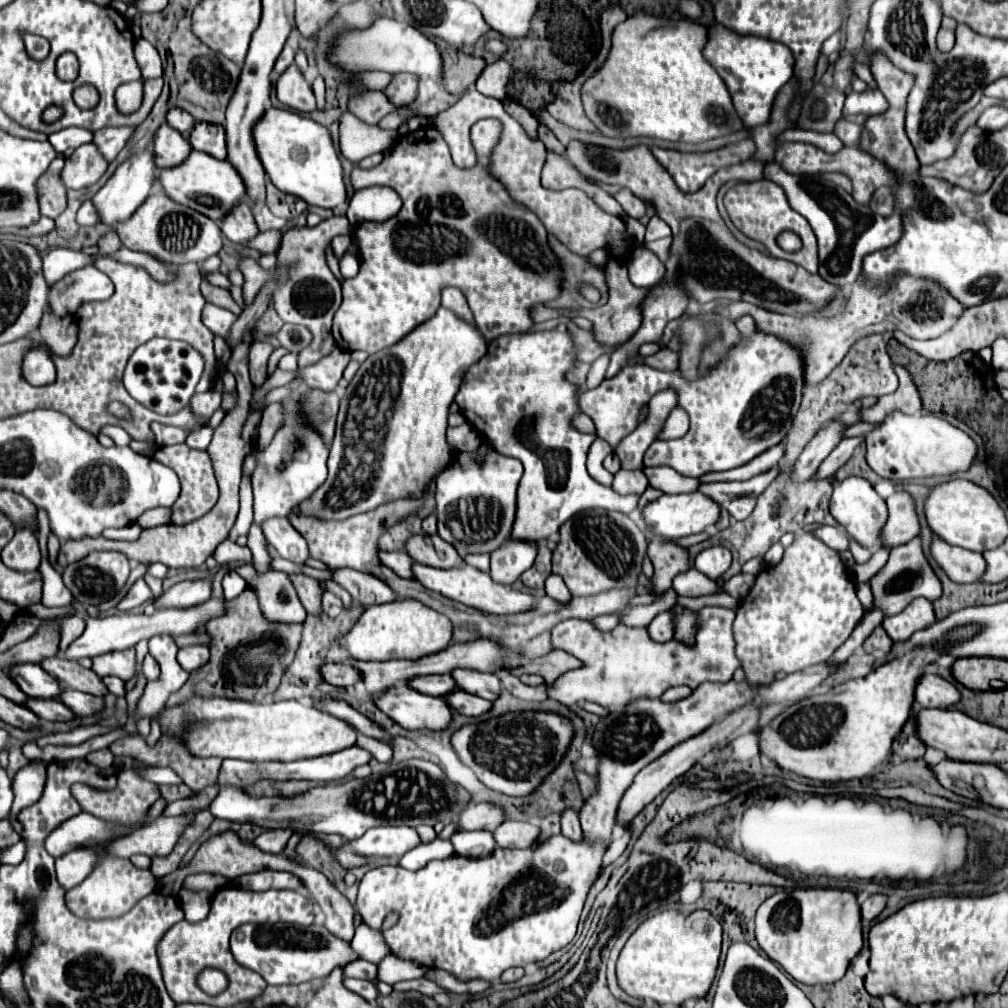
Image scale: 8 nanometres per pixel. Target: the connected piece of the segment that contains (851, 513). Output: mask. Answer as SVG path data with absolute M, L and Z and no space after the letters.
M852 475L836 483L832 491L832 499L830 499L830 513L842 527L846 527L848 535L854 537L860 545L868 549L878 547L878 531L886 523L888 511L886 511L886 501L874 491L870 481L866 481L864 477Z

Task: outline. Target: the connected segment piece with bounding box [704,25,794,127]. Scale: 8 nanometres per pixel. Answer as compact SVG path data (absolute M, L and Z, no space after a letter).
M714 25L710 27L710 41L704 47L704 57L708 59L708 63L712 63L712 67L728 85L734 107L744 119L744 125L756 127L768 123L778 91L794 75L792 53L782 43L762 37L744 37L722 25Z

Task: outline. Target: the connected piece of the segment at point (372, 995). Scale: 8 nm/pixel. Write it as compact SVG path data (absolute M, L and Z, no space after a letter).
M344 979L344 987L350 989L352 993L364 997L370 1005L376 1003L376 995L378 995L378 991L376 991L376 985L374 985L372 981L362 981L362 979Z

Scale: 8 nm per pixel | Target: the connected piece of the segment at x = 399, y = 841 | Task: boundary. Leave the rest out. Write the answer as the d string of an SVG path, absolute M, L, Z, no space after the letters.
M374 827L360 839L348 841L350 849L364 859L372 857L402 857L420 843L412 827Z

